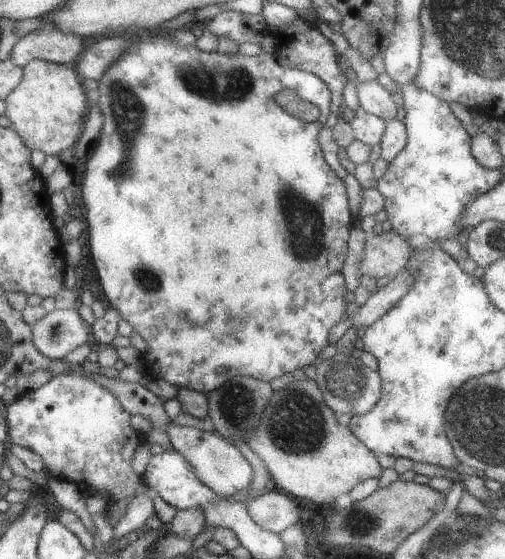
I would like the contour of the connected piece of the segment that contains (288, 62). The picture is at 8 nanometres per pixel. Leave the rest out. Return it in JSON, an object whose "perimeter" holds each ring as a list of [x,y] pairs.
{"perimeter":[[[296,16],[286,28],[280,31],[272,32],[274,37],[273,55],[275,59],[283,67],[298,69],[314,76],[317,76],[327,87],[330,93],[329,112],[338,113],[344,106],[341,97],[341,90],[348,82],[337,67],[337,54],[334,45],[330,39],[324,37],[318,28],[310,24],[308,21],[303,21]]]}

